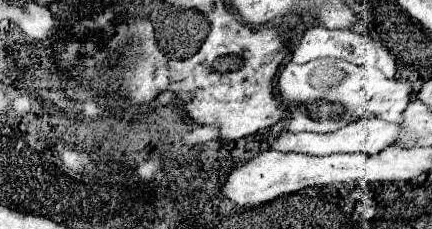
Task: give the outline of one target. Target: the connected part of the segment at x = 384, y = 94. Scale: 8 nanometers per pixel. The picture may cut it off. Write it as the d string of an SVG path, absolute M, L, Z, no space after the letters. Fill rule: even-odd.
M317 59L305 65L287 63L277 79L281 105L289 115L287 131L329 133L345 127L359 117L379 117L385 121L401 121L409 105L411 85L387 79L379 69L357 67L341 59Z

